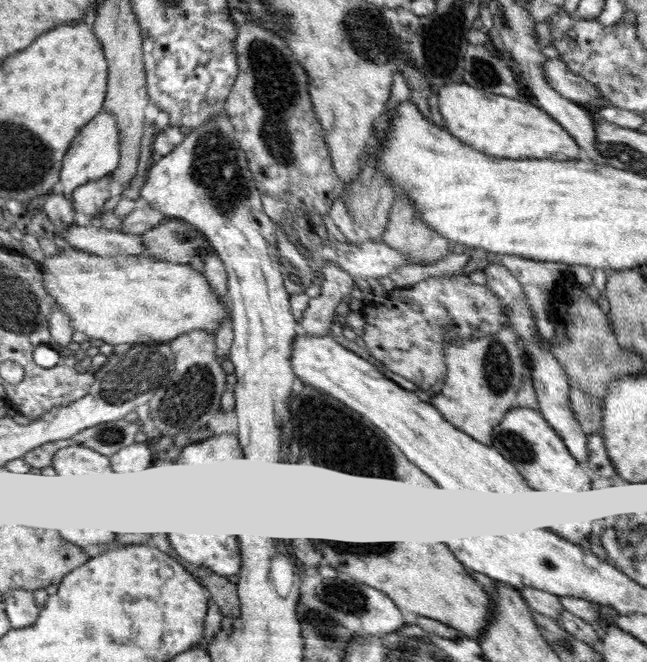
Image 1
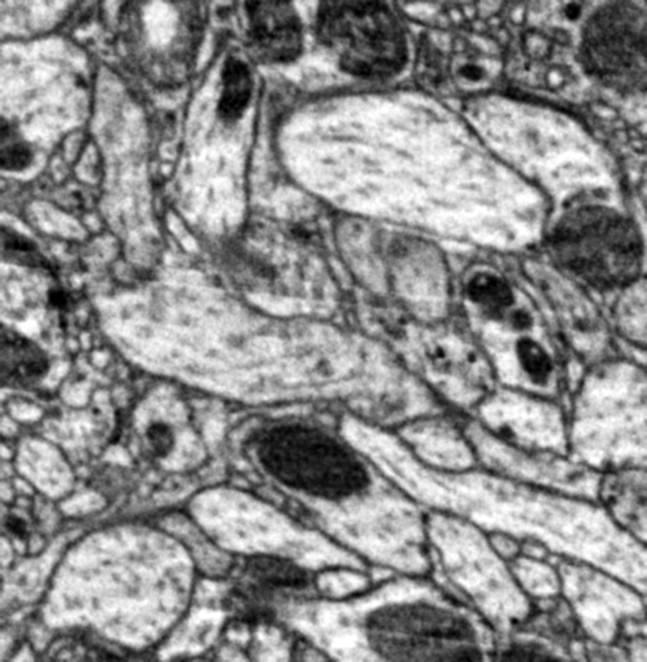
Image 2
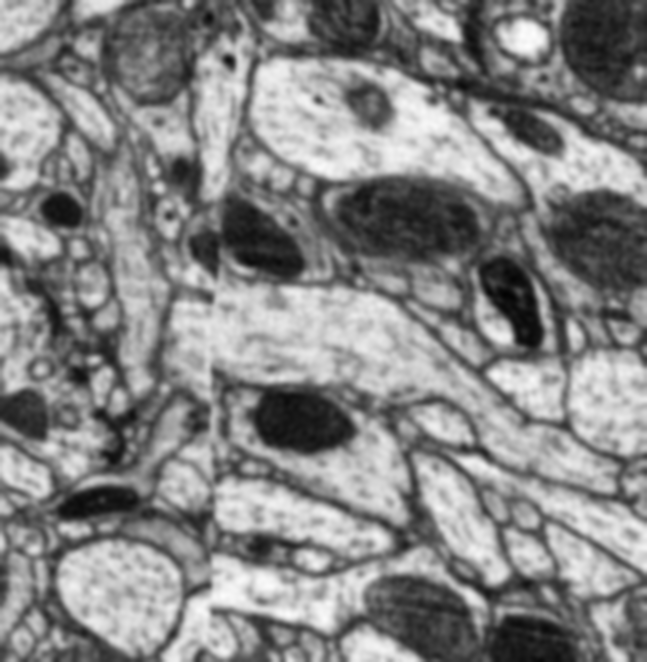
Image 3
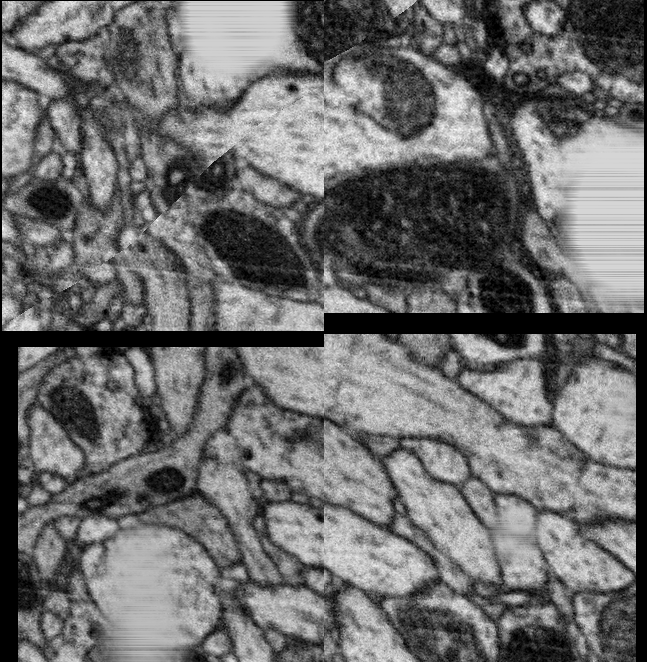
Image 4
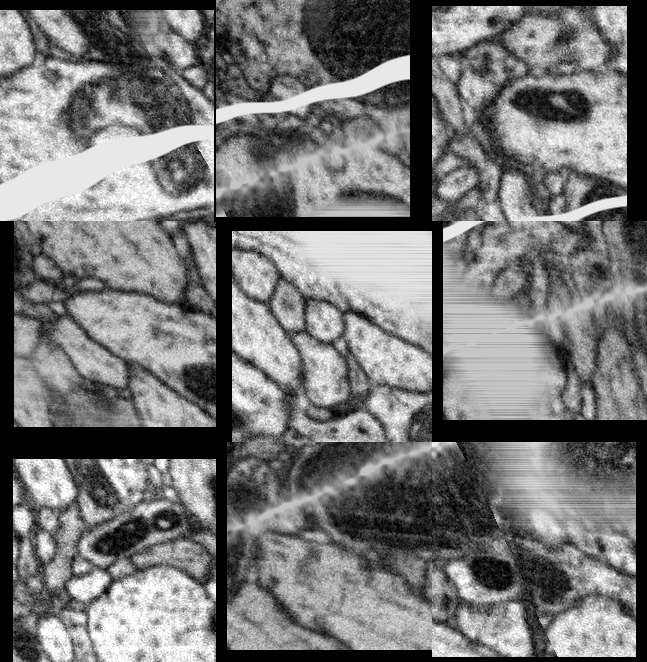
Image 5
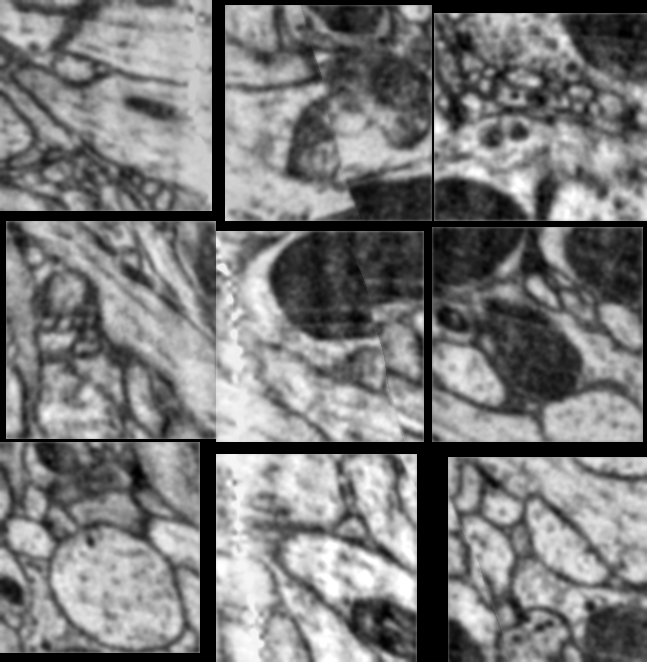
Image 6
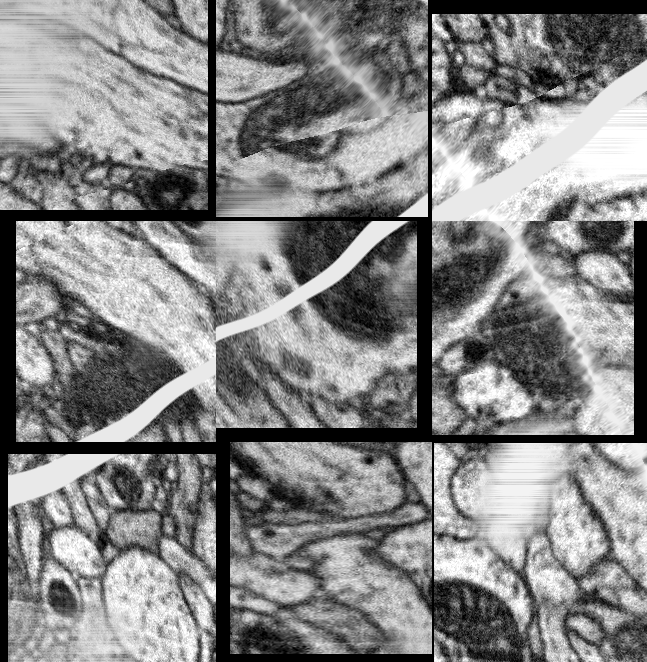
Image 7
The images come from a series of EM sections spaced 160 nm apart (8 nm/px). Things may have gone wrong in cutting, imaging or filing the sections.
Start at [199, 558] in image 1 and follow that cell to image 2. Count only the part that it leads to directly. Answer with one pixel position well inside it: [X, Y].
[237, 521]

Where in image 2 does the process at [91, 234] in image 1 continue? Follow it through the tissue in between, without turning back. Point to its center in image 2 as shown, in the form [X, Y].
[45, 218]

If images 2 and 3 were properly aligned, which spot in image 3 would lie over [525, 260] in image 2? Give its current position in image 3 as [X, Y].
[533, 246]

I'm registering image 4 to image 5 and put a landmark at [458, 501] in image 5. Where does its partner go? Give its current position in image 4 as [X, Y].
[461, 240]

